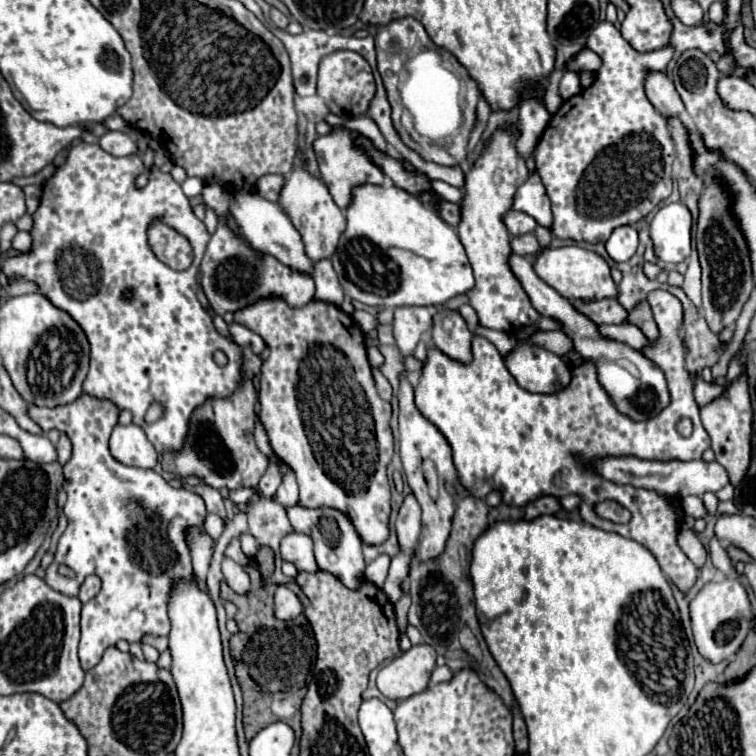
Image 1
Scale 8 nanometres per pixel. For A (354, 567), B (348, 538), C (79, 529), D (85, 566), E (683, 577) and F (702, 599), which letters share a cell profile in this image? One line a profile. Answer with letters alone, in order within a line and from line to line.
A B
C D
E
F

